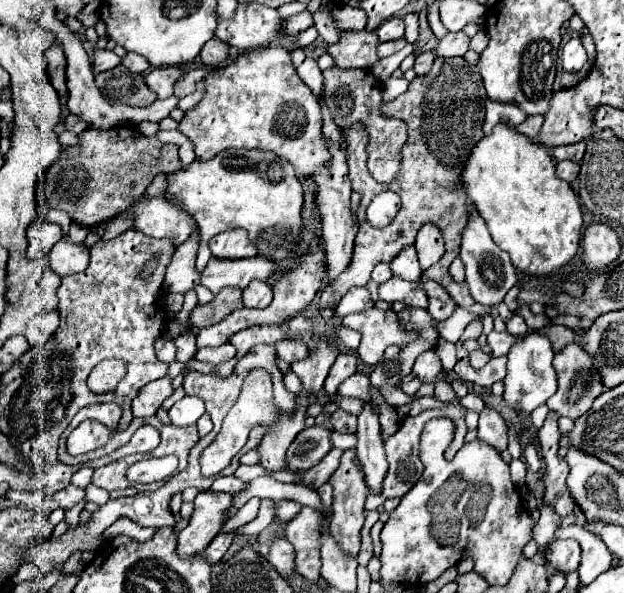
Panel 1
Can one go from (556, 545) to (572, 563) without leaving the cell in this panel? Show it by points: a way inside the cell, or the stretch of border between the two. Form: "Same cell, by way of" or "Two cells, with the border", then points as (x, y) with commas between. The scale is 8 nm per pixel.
Same cell, by way of (565, 567)

